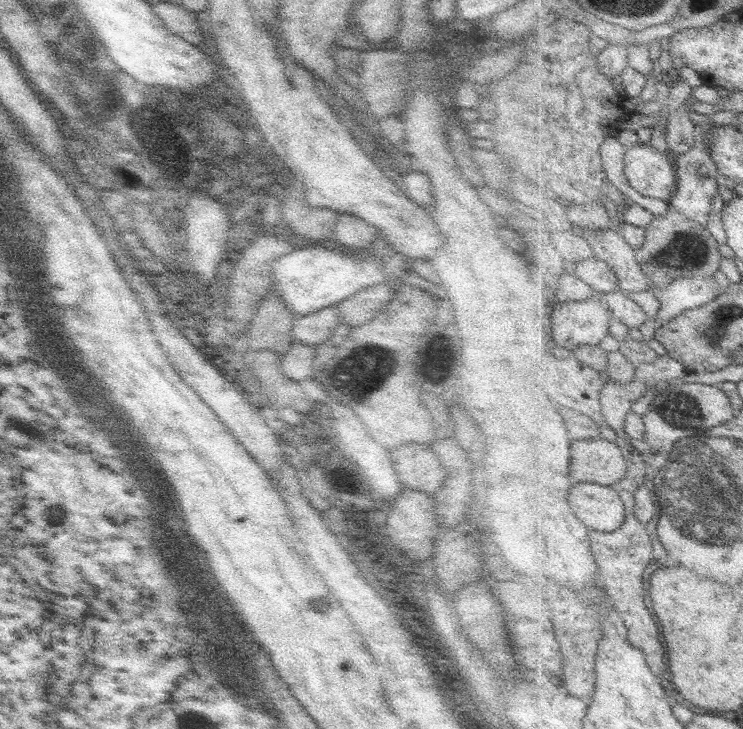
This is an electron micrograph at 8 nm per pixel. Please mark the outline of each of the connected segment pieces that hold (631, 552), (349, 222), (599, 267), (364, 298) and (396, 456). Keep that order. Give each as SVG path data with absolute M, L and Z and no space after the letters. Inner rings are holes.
M622 490L620 492L627 506L627 519L625 526L616 532L602 534L594 530L594 554L598 554L598 564L602 566L602 576L606 590L610 592L610 598L614 606L622 612L622 617L626 623L626 628L630 630L630 642L638 646L640 650L646 650L648 656L656 656L656 662L662 662L666 648L662 640L662 630L654 614L650 614L650 604L648 600L648 590L646 590L646 568L650 566L654 558L654 542L652 542L651 532L646 528L647 524L638 520L636 514L636 497L635 492Z
M342 214L342 216L338 217L338 222L336 222L336 242L340 242L342 246L348 246L348 248L368 248L374 242L376 236L378 236L376 226L370 226L363 218L354 218L352 214Z
M600 258L582 262L578 266L578 274L599 294L608 294L620 288L617 270Z
M386 282L378 284L378 286L370 286L366 290L362 290L362 294L354 294L354 296L346 298L346 302L340 304L342 322L346 322L350 326L366 324L380 310L384 310L392 298L394 298L394 290Z
M408 442L392 452L392 462L408 488L434 494L444 484L444 466L430 446Z

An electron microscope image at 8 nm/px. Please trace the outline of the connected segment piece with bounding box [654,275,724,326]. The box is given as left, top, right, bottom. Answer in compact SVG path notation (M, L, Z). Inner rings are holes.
M714 275L707 277L678 277L670 284L656 287L655 293L661 302L658 325L680 316L685 311L694 310L714 302L724 291Z

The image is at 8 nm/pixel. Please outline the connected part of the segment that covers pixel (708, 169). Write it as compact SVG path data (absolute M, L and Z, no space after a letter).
M700 124L697 130L697 139L691 151L684 153L676 159L677 165L677 193L670 201L675 209L685 214L693 221L700 223L703 227L708 228L711 214L713 213L714 198L716 194L720 195L720 184L718 184L718 176L721 175L717 162L713 159L711 153L711 138L715 132L714 126L718 124Z

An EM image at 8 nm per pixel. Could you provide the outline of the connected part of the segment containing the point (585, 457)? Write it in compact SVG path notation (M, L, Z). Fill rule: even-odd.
M604 436L600 440L576 440L573 450L571 474L582 482L602 482L602 486L614 486L629 475L628 460L620 446Z

